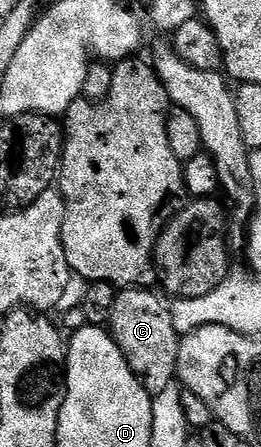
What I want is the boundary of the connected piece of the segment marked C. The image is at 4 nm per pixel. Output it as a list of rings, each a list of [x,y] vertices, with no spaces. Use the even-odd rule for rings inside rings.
[[[129,285],[118,290],[115,305],[107,316],[107,330],[125,354],[131,369],[141,378],[150,395],[154,396],[174,382],[179,333],[172,320],[170,304],[141,286],[145,285]]]

